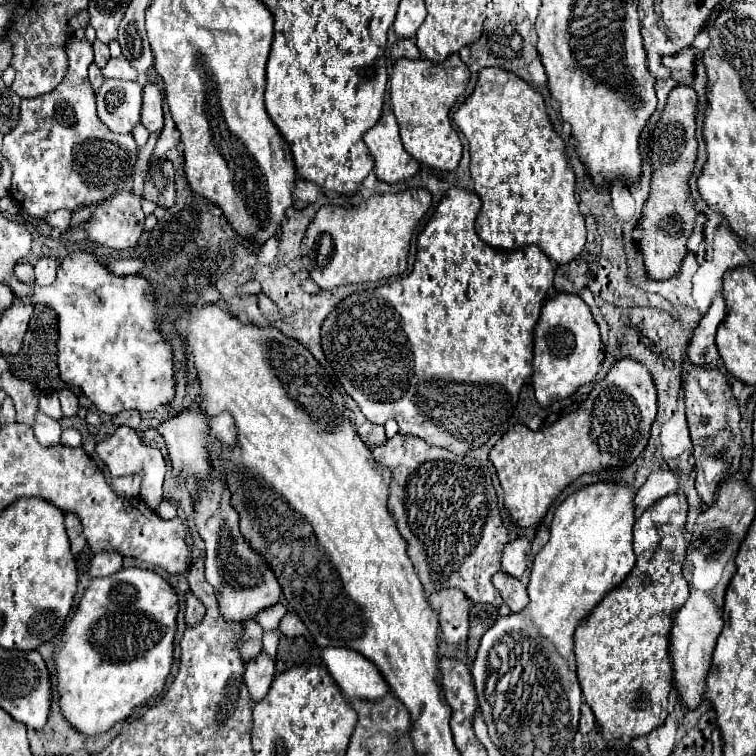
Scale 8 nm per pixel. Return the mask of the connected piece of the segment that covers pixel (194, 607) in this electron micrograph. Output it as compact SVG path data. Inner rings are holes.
M187 593L187 611L185 611L187 625L199 623L203 619L203 615L205 615L205 607L201 605L201 601L193 593Z

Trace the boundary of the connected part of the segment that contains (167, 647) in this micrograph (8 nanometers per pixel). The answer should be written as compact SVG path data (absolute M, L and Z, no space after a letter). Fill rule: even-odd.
M127 567L109 577L93 579L83 593L73 619L69 621L63 639L55 653L59 705L65 719L87 735L99 735L111 729L117 721L127 719L135 707L161 695L173 667L173 641L177 633L179 599L175 589L155 571Z

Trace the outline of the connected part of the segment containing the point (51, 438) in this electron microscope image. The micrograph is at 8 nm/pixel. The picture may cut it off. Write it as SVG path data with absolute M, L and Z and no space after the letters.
M41 409L37 411L37 417L35 417L35 423L33 423L33 433L37 437L37 441L45 447L49 445L59 445L59 439L61 439L61 425L59 421L51 419L49 415L45 415Z

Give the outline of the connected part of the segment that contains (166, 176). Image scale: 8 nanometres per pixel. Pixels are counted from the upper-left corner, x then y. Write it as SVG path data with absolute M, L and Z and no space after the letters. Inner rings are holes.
M169 159L151 161L147 177L145 177L145 193L143 197L153 201L159 207L171 207L175 199L173 185L173 165Z

